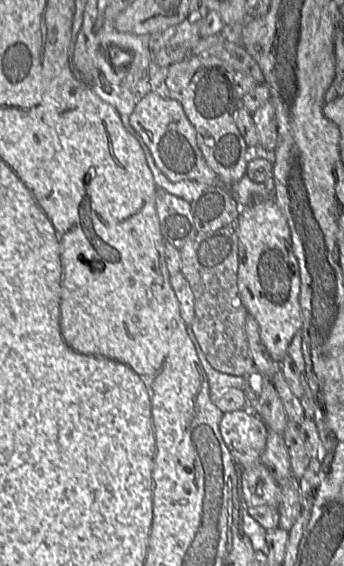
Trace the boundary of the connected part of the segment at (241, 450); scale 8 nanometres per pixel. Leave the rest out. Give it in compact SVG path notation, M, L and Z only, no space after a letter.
M249 408L225 412L219 430L233 459L240 466L260 462L269 429L258 415Z

